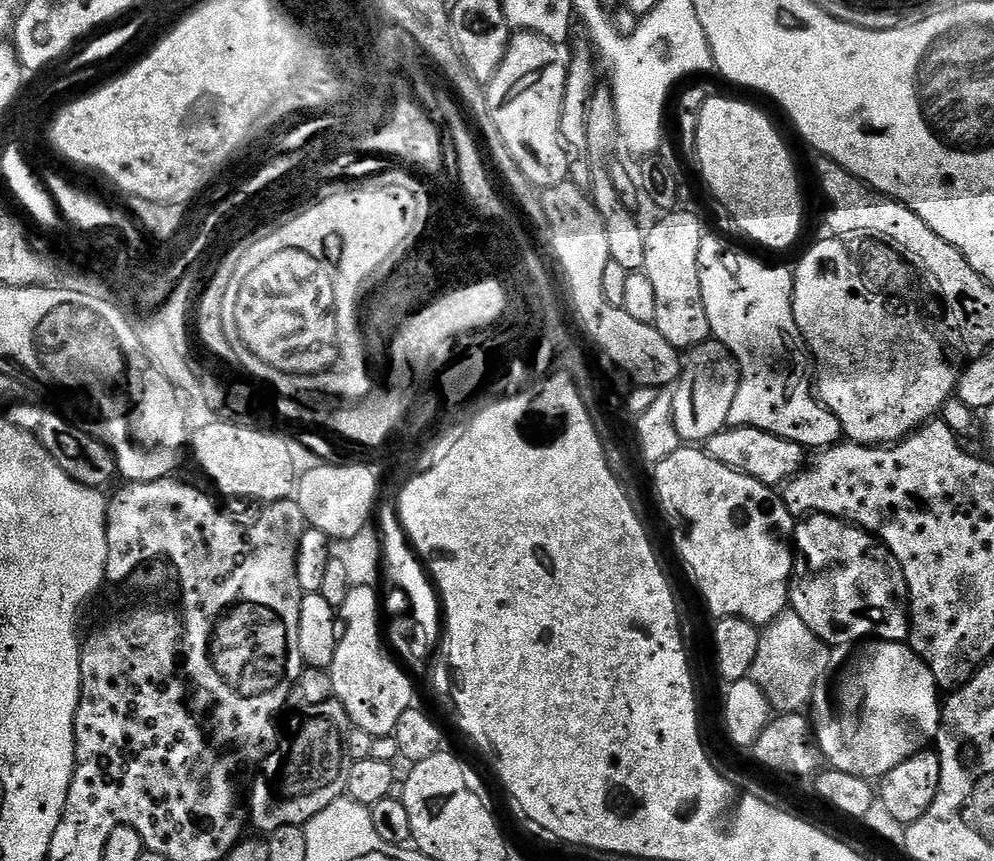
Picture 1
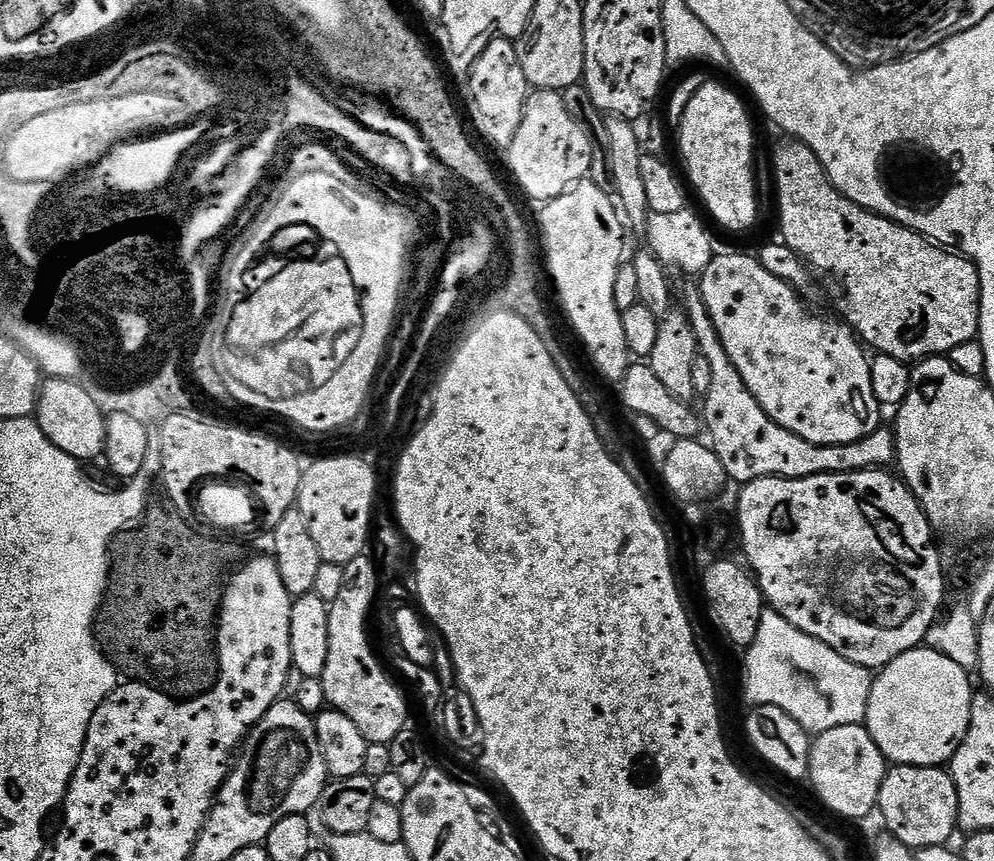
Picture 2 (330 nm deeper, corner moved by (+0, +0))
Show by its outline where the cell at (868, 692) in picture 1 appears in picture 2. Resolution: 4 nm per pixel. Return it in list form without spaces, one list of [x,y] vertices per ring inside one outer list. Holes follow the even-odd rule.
[[[927,646],[912,648],[879,669],[870,690],[866,727],[878,750],[882,750],[885,761],[893,765],[909,764],[919,768],[939,768],[951,761],[952,755],[966,738],[966,730],[970,730],[974,689],[968,676],[969,669],[958,666],[958,662]]]

